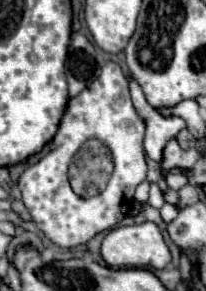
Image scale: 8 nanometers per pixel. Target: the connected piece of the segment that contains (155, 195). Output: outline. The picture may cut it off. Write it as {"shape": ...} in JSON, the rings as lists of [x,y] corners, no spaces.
{"shape":[[[156,183],[150,184],[150,193],[147,205],[153,208],[161,208],[165,204],[163,194]]]}

